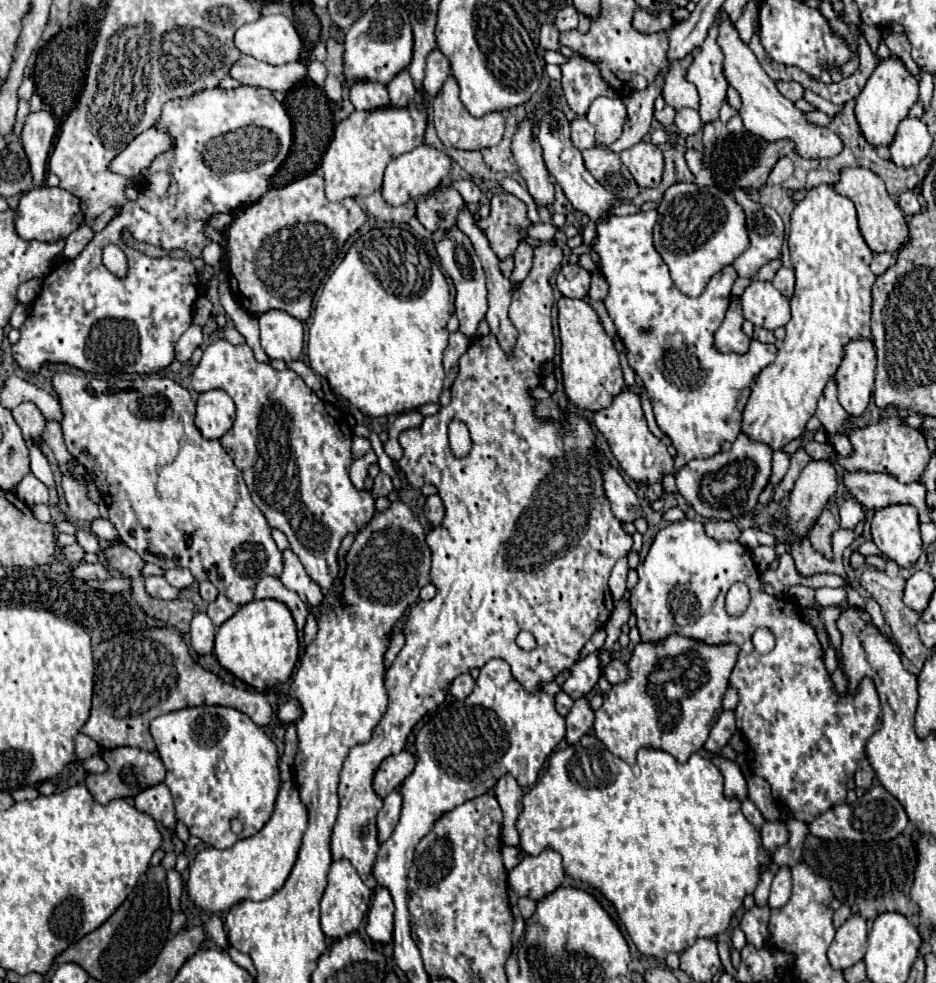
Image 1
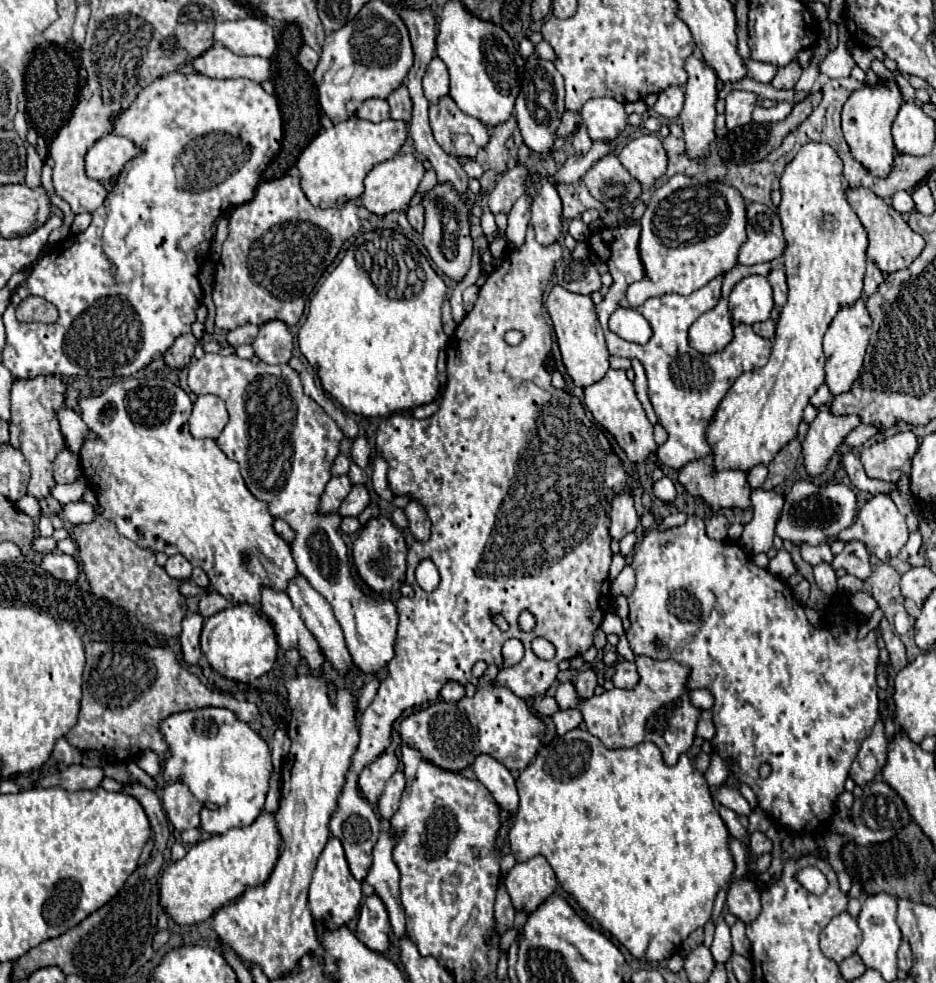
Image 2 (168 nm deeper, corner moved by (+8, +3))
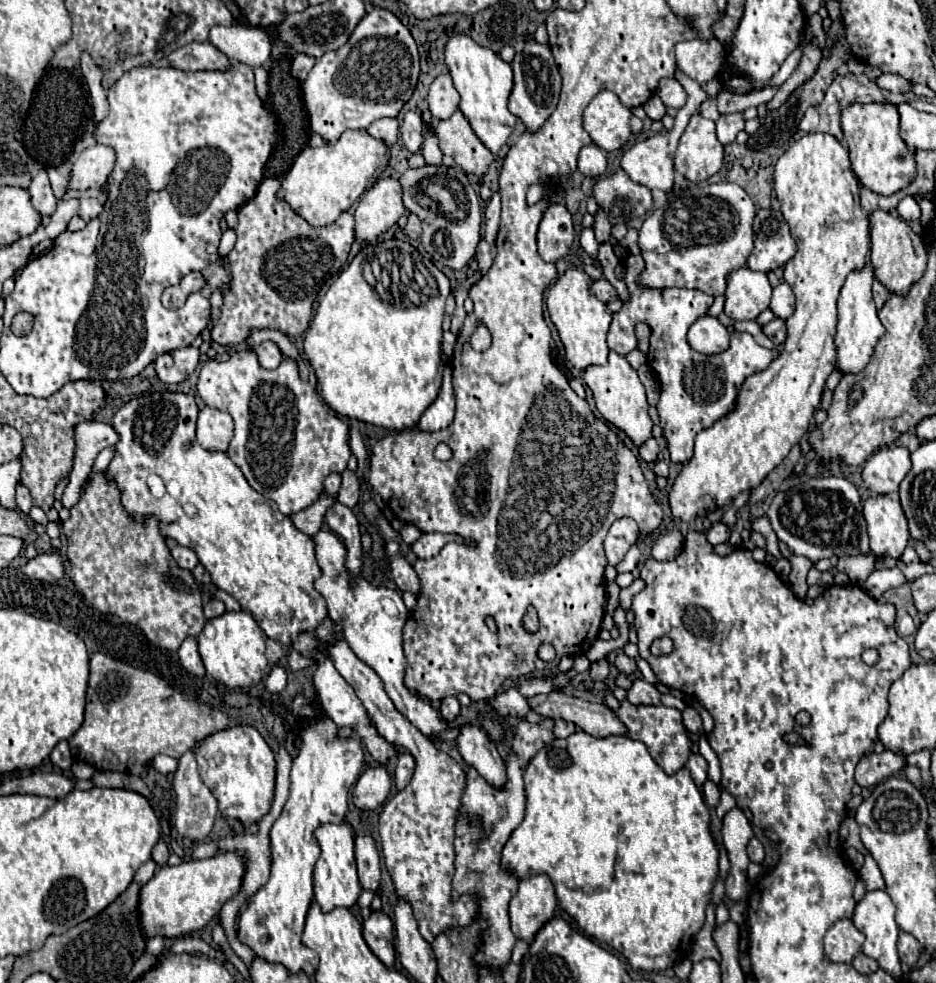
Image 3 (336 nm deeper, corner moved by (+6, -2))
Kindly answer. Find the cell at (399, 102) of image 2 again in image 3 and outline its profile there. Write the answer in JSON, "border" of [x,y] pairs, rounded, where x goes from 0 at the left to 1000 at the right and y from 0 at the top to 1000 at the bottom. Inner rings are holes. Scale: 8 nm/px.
{"border":[[[436,113],[432,117],[432,123],[427,127],[427,139],[429,139],[429,145],[434,148],[436,154],[440,154],[440,156],[449,154],[453,139],[451,139],[451,121],[447,115]]]}

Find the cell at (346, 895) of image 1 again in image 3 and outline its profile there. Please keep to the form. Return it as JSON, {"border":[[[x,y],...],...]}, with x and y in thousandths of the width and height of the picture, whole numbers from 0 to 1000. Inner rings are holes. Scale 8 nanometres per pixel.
{"border":[[[368,835],[363,839],[350,837],[340,841],[338,845],[338,856],[342,858],[342,874],[338,876],[335,882],[335,915],[342,921],[342,925],[346,929],[359,925],[359,923],[368,923],[368,925],[376,925],[385,913],[385,898],[382,898],[382,890],[380,890],[380,876],[378,876],[378,845],[376,841]]]}

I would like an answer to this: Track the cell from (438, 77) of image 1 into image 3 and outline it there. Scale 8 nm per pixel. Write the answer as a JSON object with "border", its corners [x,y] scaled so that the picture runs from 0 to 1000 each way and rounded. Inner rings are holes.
{"border":[[[468,76],[457,93],[457,107],[464,121],[479,121],[489,111],[491,97],[483,86],[481,76]]]}

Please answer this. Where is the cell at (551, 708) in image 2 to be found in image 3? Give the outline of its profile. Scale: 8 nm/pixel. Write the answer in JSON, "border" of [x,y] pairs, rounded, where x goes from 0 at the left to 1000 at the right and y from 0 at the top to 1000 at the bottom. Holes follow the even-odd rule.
{"border":[[[553,701],[538,703],[526,713],[526,717],[532,723],[532,727],[551,727],[562,731],[562,727],[566,725],[566,715]]]}

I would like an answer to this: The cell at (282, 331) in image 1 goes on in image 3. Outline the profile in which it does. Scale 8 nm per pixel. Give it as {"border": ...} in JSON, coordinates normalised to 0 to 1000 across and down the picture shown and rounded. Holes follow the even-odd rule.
{"border":[[[282,347],[274,353],[274,361],[276,361],[276,367],[282,375],[295,375],[299,369],[301,369],[301,357],[297,355],[295,349],[291,347]]]}

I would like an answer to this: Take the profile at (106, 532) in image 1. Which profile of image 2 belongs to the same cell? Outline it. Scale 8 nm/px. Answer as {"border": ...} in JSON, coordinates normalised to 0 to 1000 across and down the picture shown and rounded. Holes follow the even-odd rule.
{"border":[[[85,509],[85,511],[71,513],[66,517],[66,523],[73,533],[88,533],[88,531],[96,531],[100,527],[100,517],[98,517],[98,513]]]}

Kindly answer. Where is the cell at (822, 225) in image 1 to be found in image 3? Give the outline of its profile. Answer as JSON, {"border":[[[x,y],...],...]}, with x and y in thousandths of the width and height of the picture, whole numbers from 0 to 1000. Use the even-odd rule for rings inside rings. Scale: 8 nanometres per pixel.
{"border":[[[865,135],[853,141],[827,170],[827,194],[835,209],[833,215],[844,231],[844,239],[853,249],[850,259],[838,272],[838,286],[850,300],[850,312],[846,322],[840,325],[842,339],[835,359],[816,377],[797,384],[788,398],[784,416],[778,422],[744,443],[741,465],[729,475],[716,502],[718,524],[729,530],[741,530],[752,520],[771,516],[788,502],[810,495],[814,487],[835,471],[844,457],[863,438],[865,424],[876,412],[880,390],[893,373],[893,304],[906,278],[923,274],[925,259],[929,257],[927,219],[919,211],[917,182],[910,178],[906,152],[900,150],[889,137]]]}

